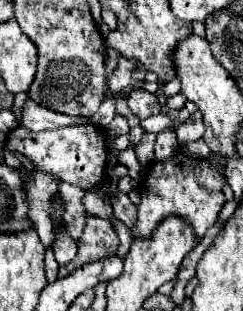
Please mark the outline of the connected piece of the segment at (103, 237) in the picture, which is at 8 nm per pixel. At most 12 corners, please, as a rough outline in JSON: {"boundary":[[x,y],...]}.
{"boundary":[[87,216],[77,256],[59,268],[59,278],[77,266],[111,256],[119,238],[111,222]]}

